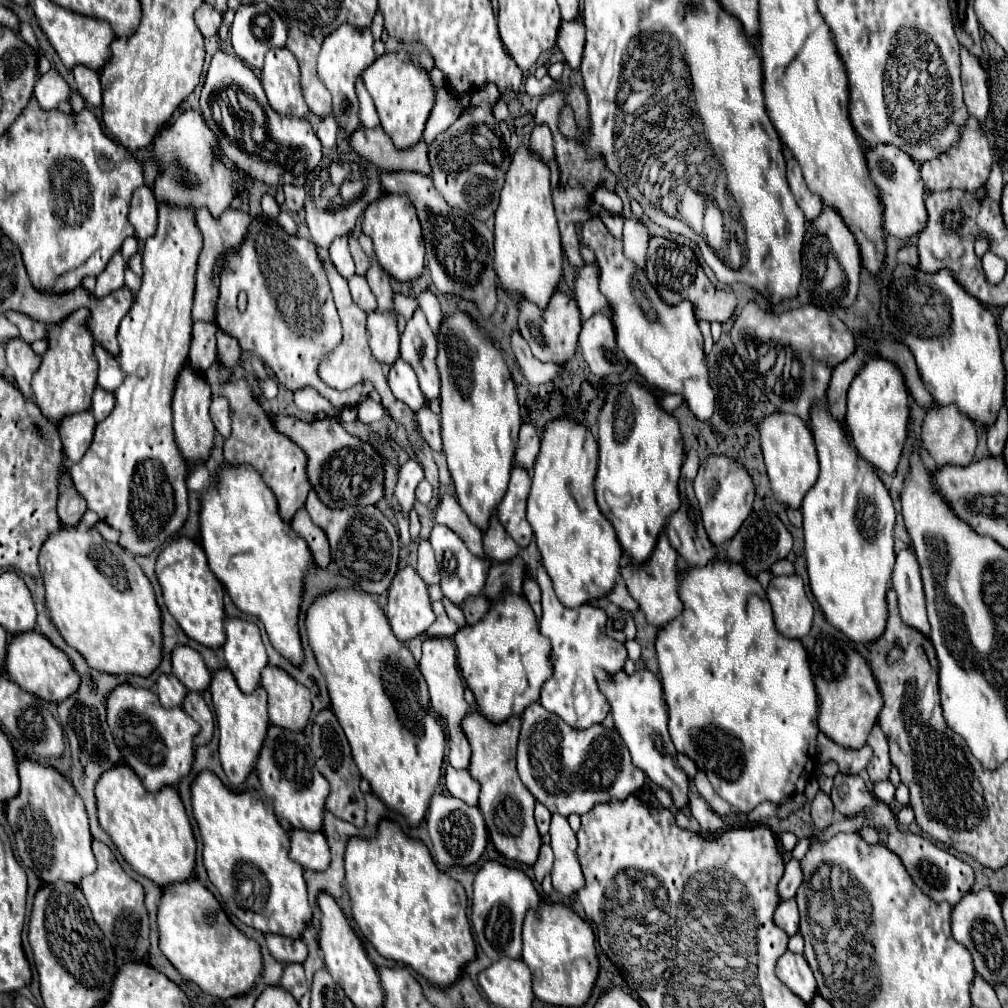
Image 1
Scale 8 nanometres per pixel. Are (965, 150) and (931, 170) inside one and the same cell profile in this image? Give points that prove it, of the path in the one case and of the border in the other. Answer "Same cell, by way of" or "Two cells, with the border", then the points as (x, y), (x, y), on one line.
Same cell, by way of (949, 167)

